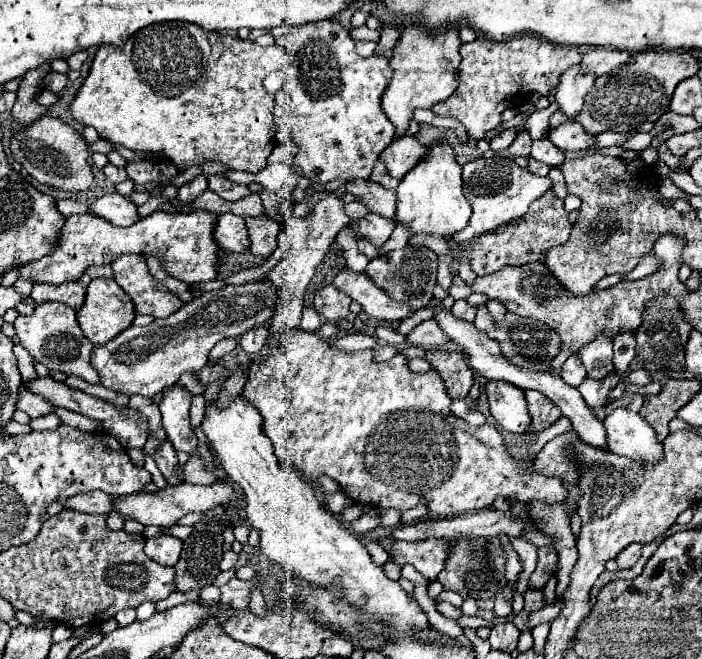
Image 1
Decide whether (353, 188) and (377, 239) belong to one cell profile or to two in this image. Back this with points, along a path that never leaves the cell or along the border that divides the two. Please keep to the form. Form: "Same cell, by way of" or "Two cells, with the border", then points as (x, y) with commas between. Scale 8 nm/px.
Two cells, with the border (370, 211), (380, 214), (381, 216), (385, 216), (385, 218), (389, 218), (389, 220), (396, 221)

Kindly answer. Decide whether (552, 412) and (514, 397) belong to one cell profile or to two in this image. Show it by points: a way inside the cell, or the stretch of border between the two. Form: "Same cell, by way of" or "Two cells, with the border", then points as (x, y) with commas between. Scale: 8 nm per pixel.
Two cells, with the border (525, 391), (526, 401), (528, 404), (528, 411), (530, 417), (532, 418), (532, 424), (529, 428), (528, 433)

